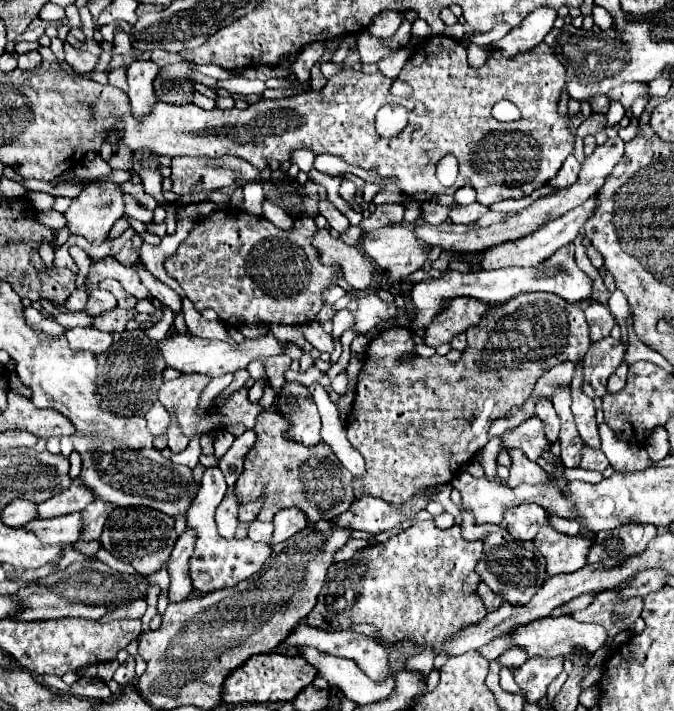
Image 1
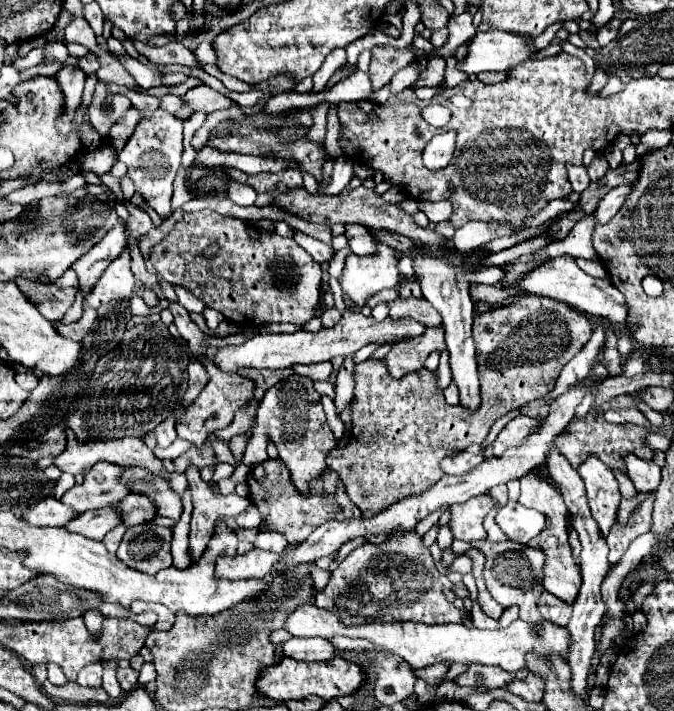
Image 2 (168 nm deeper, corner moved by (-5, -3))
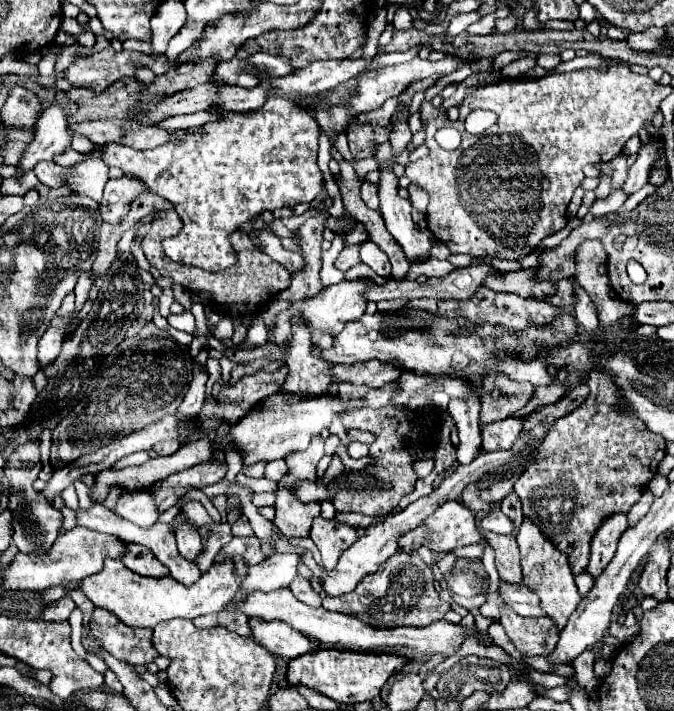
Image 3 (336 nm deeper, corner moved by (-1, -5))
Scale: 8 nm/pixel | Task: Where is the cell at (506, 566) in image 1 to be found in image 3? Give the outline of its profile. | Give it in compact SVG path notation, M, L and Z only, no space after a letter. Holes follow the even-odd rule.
M511 607L501 609L501 625L505 627L509 639L523 655L541 655L549 657L549 653L557 645L559 631L547 617L519 617Z

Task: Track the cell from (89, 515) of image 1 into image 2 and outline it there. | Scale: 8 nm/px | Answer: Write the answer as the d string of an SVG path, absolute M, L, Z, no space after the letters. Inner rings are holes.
M125 495L125 499L121 499L117 503L117 507L119 507L121 521L125 527L139 525L139 523L155 517L153 503L149 503L149 499L141 497L141 495Z

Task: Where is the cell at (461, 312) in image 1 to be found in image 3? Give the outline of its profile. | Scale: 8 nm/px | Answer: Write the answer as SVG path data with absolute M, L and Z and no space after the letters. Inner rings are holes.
M369 361L365 365L331 365L331 383L355 383L367 387L383 387L395 381L401 373L381 365L379 361Z

